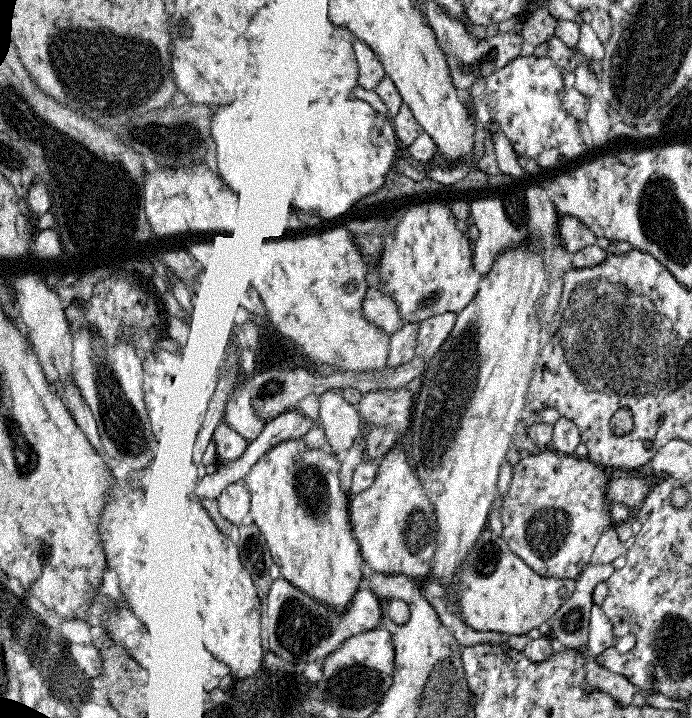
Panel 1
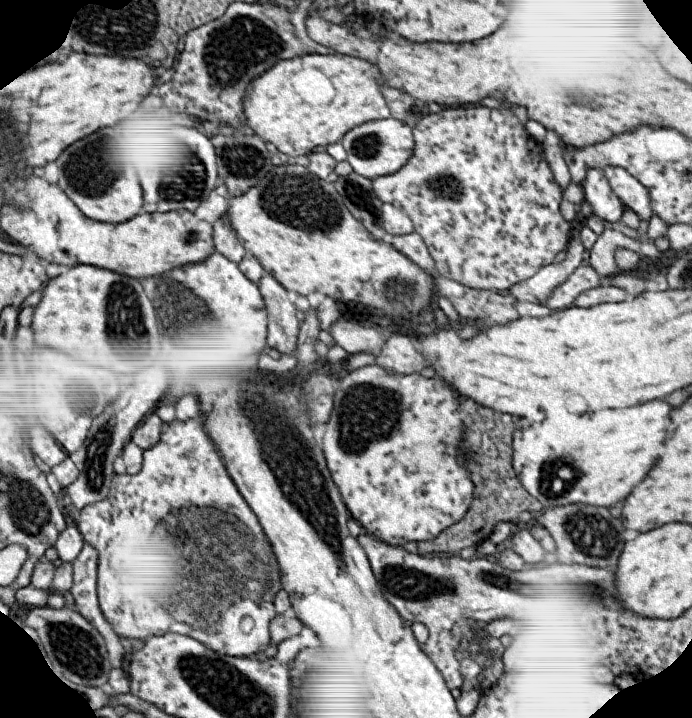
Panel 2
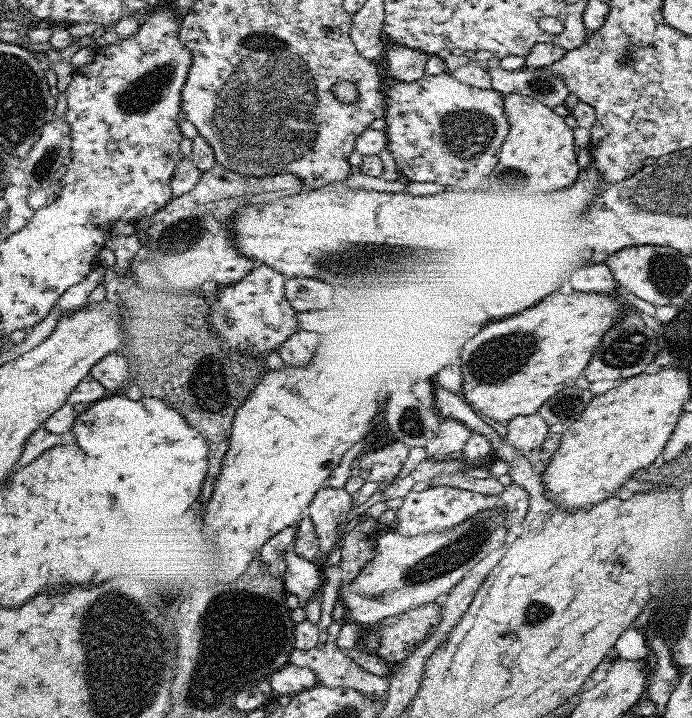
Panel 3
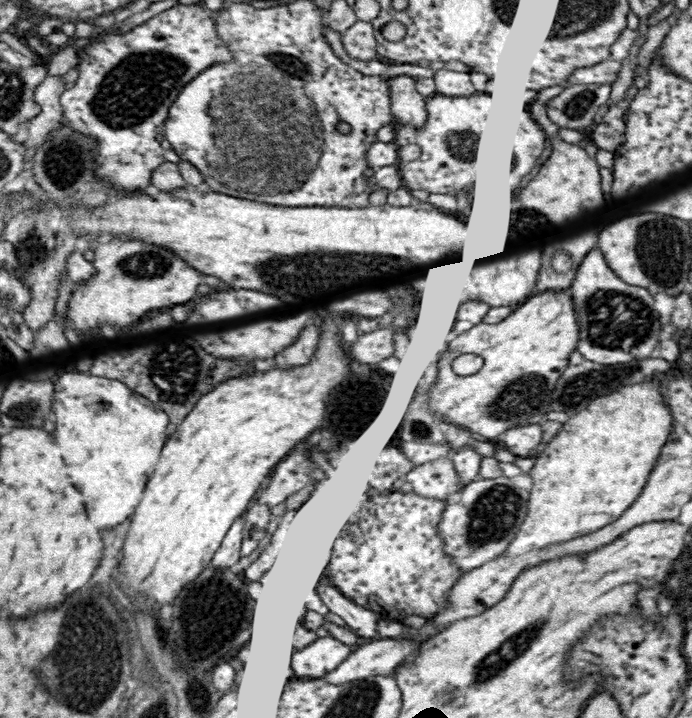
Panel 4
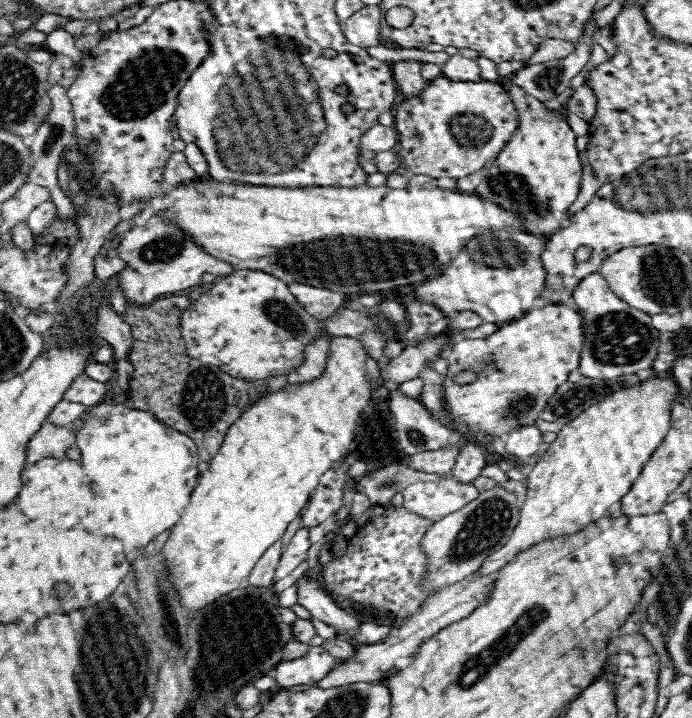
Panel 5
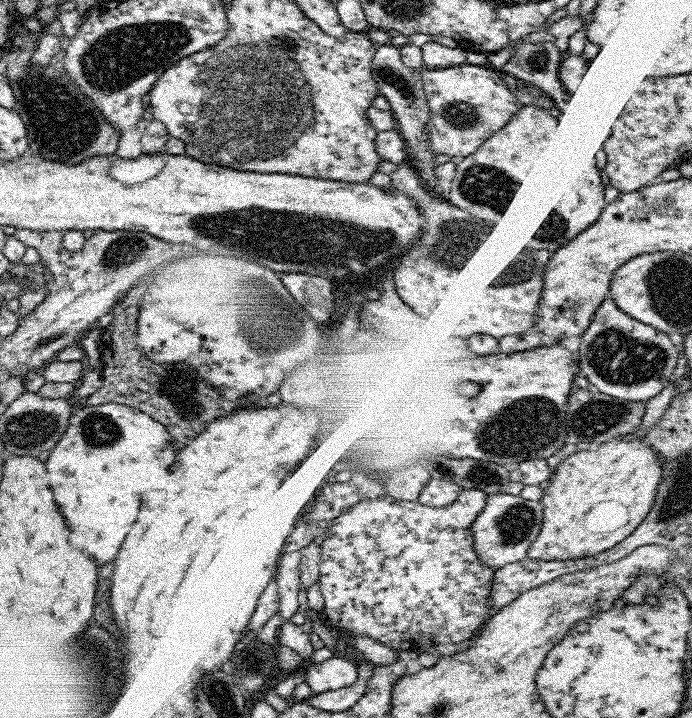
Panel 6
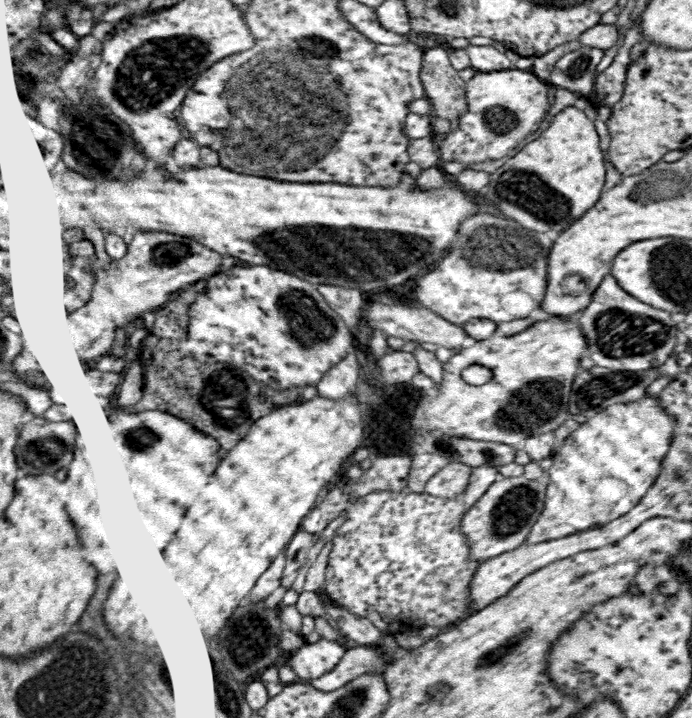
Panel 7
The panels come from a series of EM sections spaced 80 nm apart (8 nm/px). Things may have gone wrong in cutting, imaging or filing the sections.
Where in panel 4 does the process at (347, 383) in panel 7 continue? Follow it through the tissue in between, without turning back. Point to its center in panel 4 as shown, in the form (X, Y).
(298, 354)

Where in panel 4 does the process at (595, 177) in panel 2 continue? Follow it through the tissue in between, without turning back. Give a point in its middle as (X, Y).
(313, 662)

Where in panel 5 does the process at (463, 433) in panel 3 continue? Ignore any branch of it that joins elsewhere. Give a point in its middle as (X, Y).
(440, 462)

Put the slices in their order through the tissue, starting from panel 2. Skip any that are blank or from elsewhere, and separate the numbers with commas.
2, 6, 7, 4, 5, 1, 3

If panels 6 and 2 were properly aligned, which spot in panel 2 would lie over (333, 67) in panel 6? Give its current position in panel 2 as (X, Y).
(122, 527)

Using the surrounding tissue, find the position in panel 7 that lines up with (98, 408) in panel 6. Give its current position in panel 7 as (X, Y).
(137, 420)

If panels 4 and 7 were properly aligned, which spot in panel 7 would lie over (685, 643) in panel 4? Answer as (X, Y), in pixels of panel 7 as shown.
(691, 634)

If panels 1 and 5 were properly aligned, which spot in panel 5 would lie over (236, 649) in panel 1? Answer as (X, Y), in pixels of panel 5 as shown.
(661, 401)

